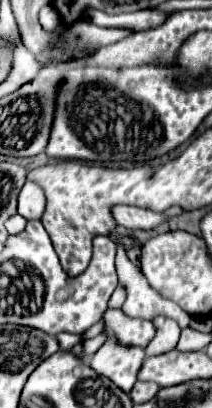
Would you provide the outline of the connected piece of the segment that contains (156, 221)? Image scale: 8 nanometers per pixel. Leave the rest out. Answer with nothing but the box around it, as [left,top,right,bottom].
[113,206,181,230]

